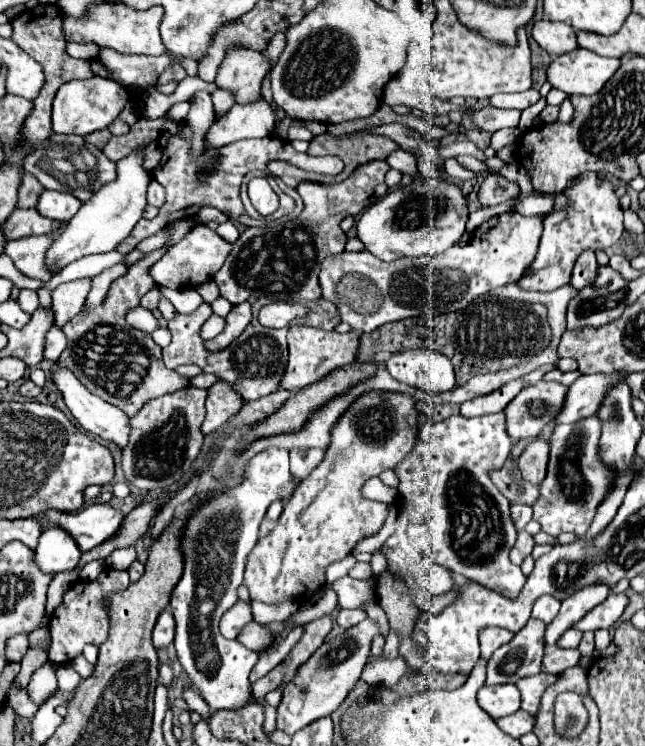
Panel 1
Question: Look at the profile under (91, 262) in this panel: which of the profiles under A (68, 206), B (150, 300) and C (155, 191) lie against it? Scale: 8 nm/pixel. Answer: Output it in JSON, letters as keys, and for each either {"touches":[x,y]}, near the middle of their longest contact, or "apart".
{"A":"apart","B":"apart","C":"apart"}

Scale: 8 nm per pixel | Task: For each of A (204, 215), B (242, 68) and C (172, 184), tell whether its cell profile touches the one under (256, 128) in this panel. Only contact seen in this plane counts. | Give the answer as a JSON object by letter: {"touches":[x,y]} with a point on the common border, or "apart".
{"A":"apart","B":{"touches":[248,103]},"C":{"touches":[239,139]}}

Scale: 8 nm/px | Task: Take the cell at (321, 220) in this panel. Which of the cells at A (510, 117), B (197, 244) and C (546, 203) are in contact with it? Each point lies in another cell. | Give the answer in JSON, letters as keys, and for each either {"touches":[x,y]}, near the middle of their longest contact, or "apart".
{"A":"apart","B":{"touches":[224,262]},"C":"apart"}

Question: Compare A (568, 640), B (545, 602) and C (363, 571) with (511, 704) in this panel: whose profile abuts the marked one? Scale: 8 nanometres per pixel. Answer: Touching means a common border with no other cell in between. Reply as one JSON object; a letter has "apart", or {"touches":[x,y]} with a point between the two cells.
{"A":"apart","B":"apart","C":"apart"}

